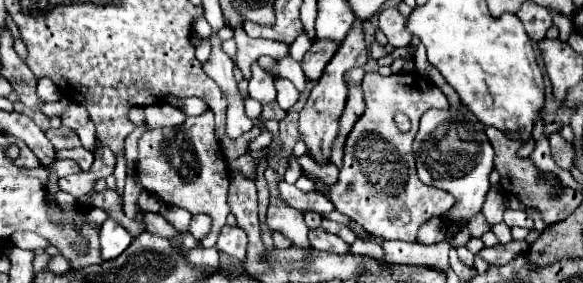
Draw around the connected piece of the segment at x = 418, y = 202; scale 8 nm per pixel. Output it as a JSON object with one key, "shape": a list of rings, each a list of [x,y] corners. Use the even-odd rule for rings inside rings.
{"shape":[[[366,73],[361,87],[364,89],[364,97],[366,97],[366,111],[356,121],[352,133],[346,139],[344,167],[340,171],[338,183],[330,187],[330,199],[332,199],[334,207],[342,215],[346,215],[352,221],[356,221],[358,225],[362,225],[370,235],[382,237],[386,241],[398,239],[398,241],[416,243],[420,225],[424,225],[432,217],[446,215],[446,211],[450,211],[452,205],[454,205],[452,195],[448,195],[444,191],[438,191],[436,187],[424,185],[418,179],[416,165],[414,165],[414,155],[412,155],[412,141],[414,141],[416,131],[418,131],[420,117],[428,109],[448,109],[448,99],[436,85],[426,81],[422,75],[412,75],[412,77],[410,75],[390,75],[390,77],[382,77],[380,73]],[[396,111],[404,111],[410,117],[412,129],[408,133],[400,133],[396,129],[396,125],[394,125],[394,113]]]}

